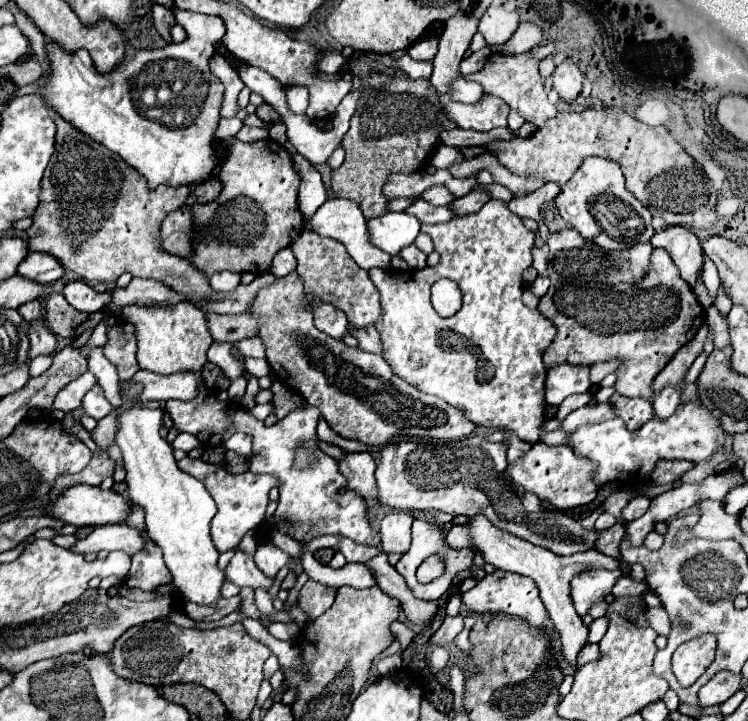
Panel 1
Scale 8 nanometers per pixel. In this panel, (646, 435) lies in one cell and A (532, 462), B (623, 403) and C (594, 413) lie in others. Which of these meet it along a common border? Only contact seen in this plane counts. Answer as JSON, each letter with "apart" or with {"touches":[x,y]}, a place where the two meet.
{"A":{"touches":[578,456]},"B":{"touches":[633,429]},"C":{"touches":[586,423]}}

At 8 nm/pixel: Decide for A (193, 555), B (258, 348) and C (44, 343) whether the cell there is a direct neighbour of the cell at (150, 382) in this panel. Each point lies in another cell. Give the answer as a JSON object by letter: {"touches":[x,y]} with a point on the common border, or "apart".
{"A":{"touches":[141,392]},"B":"apart","C":"apart"}

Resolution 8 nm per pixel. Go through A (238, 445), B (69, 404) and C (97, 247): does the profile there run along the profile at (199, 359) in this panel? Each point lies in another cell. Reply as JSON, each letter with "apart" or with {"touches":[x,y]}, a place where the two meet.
{"A":"apart","B":"apart","C":{"touches":[192,303]}}

